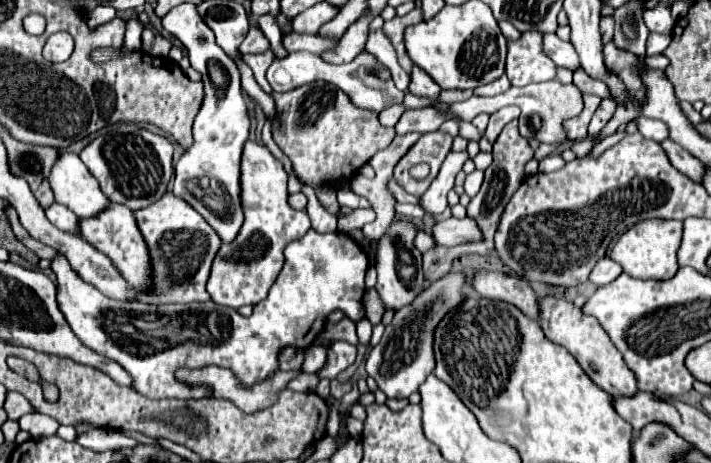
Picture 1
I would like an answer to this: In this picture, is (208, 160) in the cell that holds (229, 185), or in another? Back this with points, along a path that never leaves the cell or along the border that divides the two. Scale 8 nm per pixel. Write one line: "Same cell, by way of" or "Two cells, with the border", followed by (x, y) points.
Same cell, by way of (219, 169)

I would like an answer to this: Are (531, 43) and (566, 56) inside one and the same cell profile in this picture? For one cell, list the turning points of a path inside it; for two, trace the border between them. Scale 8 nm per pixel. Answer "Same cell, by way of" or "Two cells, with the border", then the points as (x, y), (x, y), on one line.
Two cells, with the border (542, 33), (542, 51), (545, 52), (545, 54), (556, 65), (558, 65), (558, 67)

